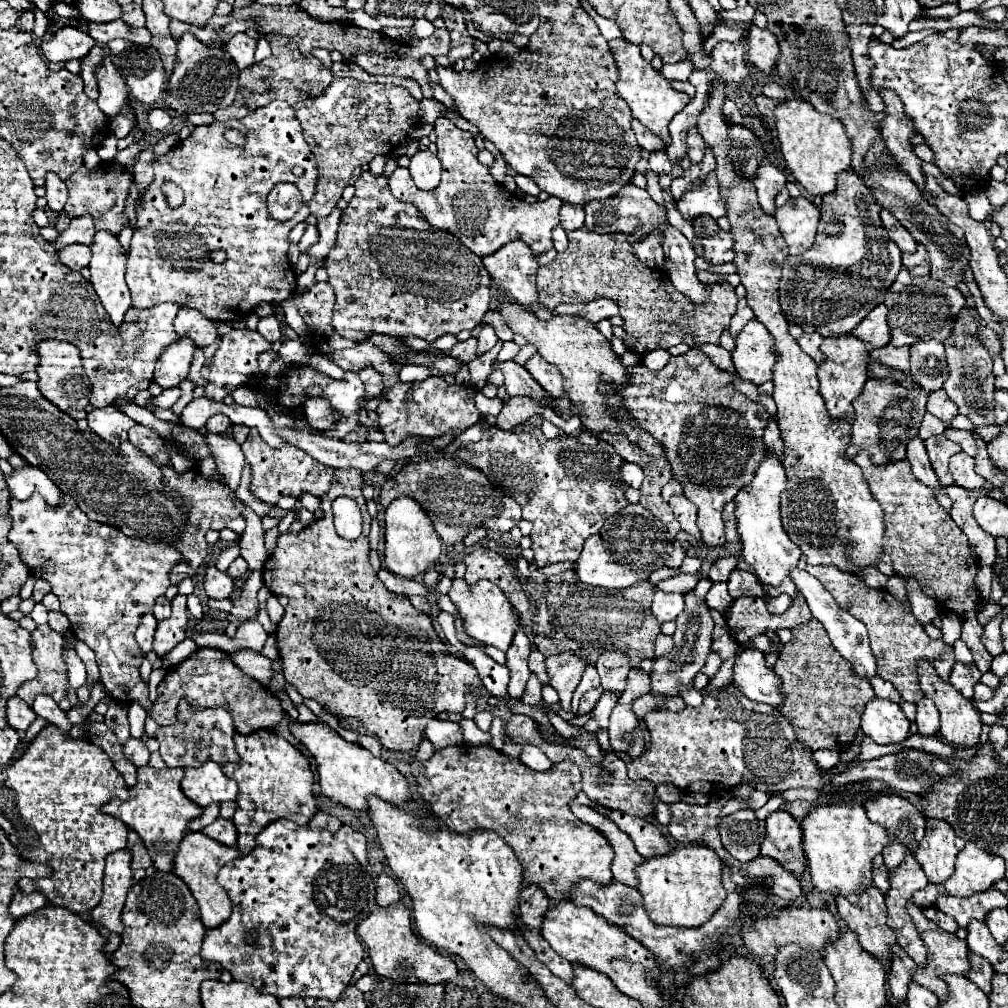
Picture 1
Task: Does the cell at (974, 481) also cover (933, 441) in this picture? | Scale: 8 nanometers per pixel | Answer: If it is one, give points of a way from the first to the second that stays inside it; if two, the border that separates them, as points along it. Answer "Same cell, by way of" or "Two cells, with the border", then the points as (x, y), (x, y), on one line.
Two cells, with the border (954, 485), (954, 479), (952, 478), (949, 469), (949, 461), (952, 459), (952, 456), (959, 454), (961, 451)

